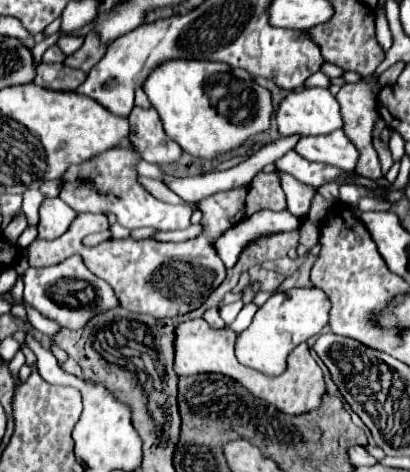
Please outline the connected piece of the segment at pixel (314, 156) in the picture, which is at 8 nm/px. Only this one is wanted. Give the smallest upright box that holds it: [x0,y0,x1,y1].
[294,129,358,171]

